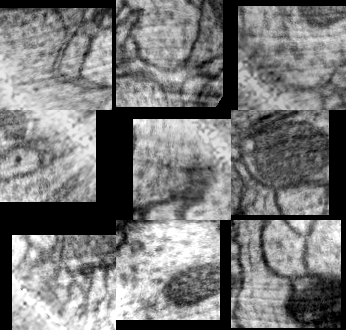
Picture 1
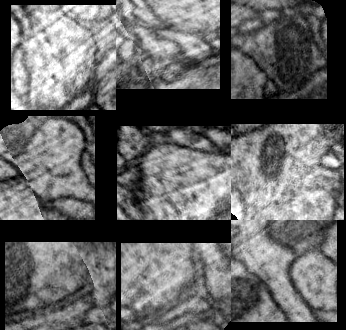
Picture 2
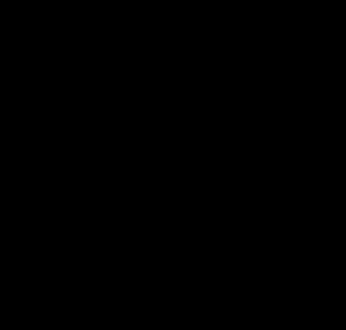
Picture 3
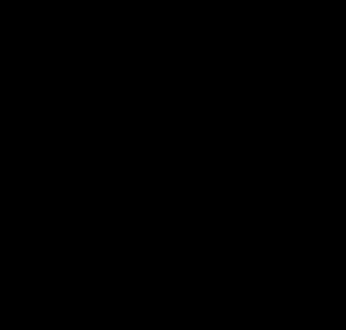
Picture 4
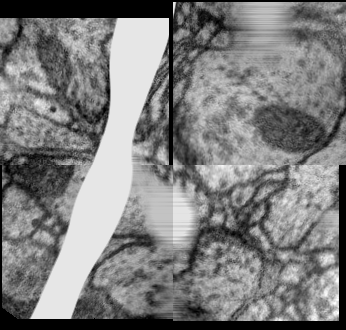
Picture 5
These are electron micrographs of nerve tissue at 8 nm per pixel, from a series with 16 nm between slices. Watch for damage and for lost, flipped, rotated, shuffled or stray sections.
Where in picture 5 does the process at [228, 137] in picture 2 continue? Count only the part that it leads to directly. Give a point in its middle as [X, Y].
[261, 194]

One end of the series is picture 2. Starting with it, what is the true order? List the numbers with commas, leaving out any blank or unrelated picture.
2, 1, 5

